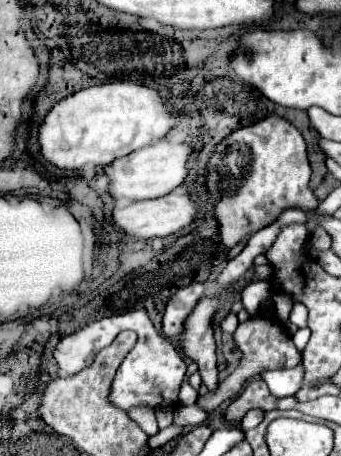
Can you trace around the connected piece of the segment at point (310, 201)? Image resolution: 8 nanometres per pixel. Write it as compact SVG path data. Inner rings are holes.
M268 116L222 140L210 158L208 170L208 192L216 206L220 240L228 248L272 224L284 210L314 210L320 202L308 188L312 170L306 142L296 126L278 116Z

